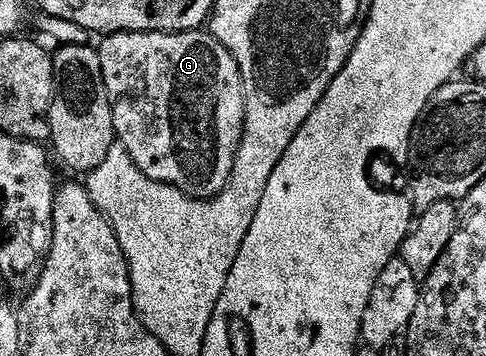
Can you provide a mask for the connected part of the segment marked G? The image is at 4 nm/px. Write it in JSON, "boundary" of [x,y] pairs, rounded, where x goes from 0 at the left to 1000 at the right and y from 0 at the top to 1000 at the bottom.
{"boundary":[[[418,79],[393,81],[381,93],[282,93],[278,87],[230,87],[220,96],[208,126],[202,126],[206,174],[210,177],[210,211],[214,242],[222,258],[222,275],[230,292],[235,323],[235,357],[239,360],[239,390],[245,404],[259,413],[267,447],[309,503],[317,503],[335,520],[358,525],[374,537],[383,551],[407,565],[428,565],[434,553],[447,553],[469,520],[477,497],[477,472],[486,427],[494,410],[494,393],[502,376],[502,309],[506,303],[506,242],[502,216],[494,208],[490,177],[457,121],[432,87]]]}

